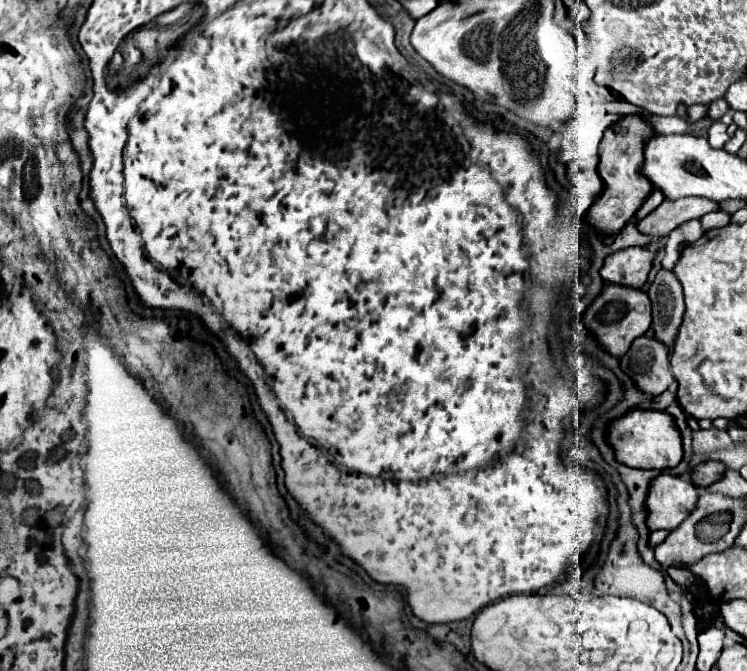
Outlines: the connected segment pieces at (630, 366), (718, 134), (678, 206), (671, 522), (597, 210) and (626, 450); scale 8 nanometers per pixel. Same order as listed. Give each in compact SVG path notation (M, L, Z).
M641 335L621 357L621 369L633 375L635 383L651 395L661 395L673 381L669 347L653 335Z
M713 123L713 125L707 129L707 141L709 141L709 145L713 145L713 147L717 147L717 149L723 149L729 139L731 139L731 137L727 135L727 127L725 127L723 123Z
M685 197L677 201L665 201L661 207L657 207L653 213L649 213L645 219L639 221L639 231L653 235L655 239L661 239L667 237L681 223L719 209L721 205L705 197Z
M661 473L661 479L653 481L649 493L649 517L647 525L651 531L667 529L673 531L695 511L699 501L699 487L689 479Z
M623 115L619 121L615 121L605 131L605 145L599 153L599 175L605 181L605 189L601 197L595 201L595 205L585 213L585 219L603 235L607 235L607 243L611 241L611 235L615 235L619 229L627 225L637 213L637 209L647 201L647 197L653 193L653 183L643 175L643 151L645 141L653 135L651 125L641 115Z
M639 409L639 411L627 413L625 417L613 421L607 441L615 449L617 461L629 467L663 471L663 469L673 469L683 461L683 437L681 437L681 431L677 429L675 417L669 415L667 411Z

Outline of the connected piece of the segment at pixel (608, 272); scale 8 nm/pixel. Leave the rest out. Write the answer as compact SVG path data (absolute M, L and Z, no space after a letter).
M625 247L611 253L601 267L601 277L609 283L643 287L653 267L655 253L645 247Z

